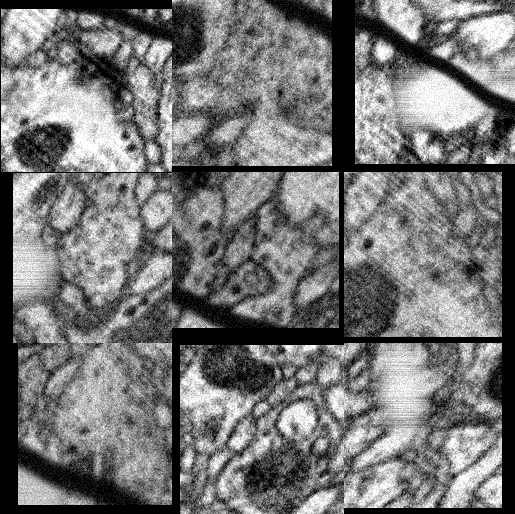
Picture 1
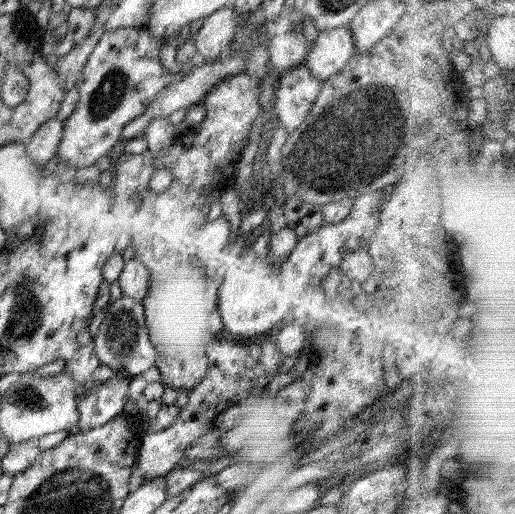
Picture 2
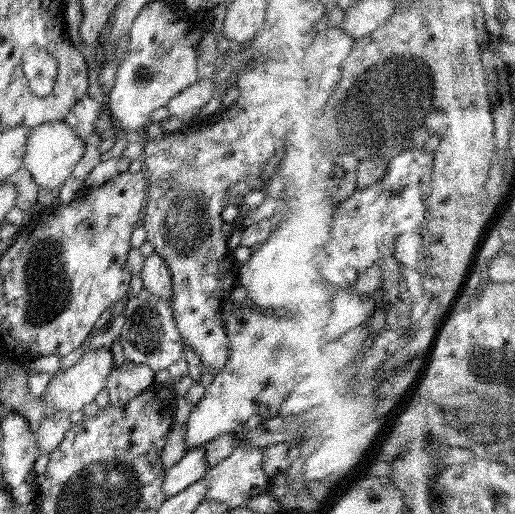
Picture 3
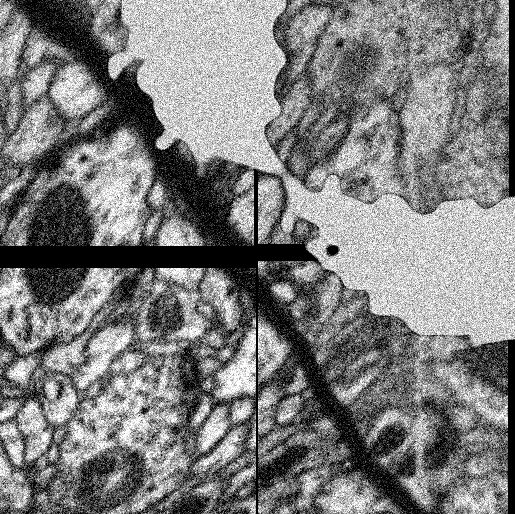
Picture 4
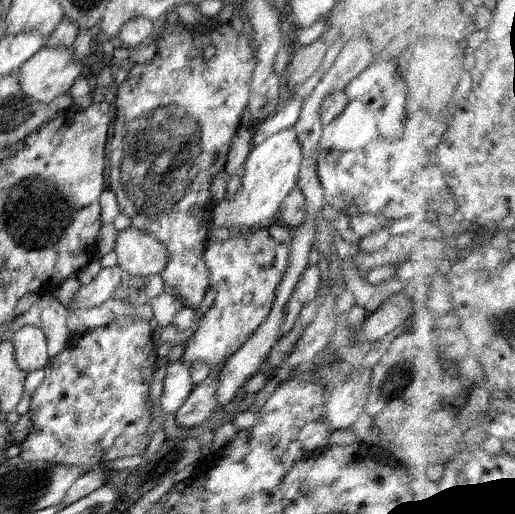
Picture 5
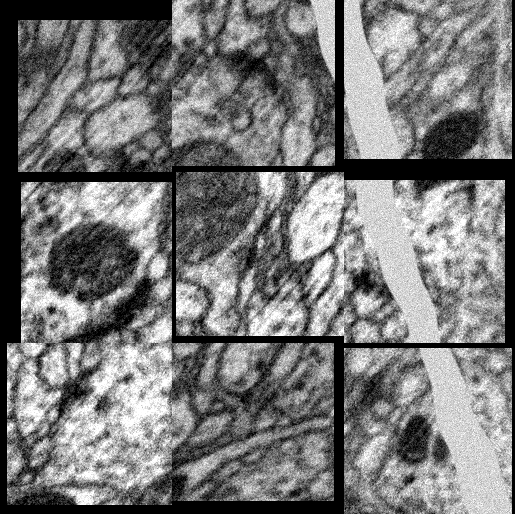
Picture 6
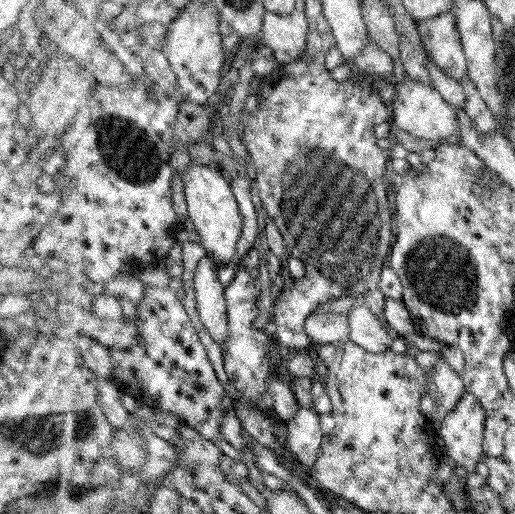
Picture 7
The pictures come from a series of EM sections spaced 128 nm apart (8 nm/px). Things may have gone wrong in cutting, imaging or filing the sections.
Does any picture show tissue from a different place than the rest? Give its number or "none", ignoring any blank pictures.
none

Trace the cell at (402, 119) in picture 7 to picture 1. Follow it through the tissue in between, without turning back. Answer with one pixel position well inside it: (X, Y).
(32, 19)

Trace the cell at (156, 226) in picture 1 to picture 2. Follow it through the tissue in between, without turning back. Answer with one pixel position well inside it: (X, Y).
(286, 53)

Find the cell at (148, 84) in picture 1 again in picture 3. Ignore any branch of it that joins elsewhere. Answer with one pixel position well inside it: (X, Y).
(151, 338)

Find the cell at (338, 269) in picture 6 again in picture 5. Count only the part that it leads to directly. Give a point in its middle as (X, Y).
(355, 57)

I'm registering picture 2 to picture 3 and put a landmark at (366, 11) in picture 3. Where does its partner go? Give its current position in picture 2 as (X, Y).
(338, 45)

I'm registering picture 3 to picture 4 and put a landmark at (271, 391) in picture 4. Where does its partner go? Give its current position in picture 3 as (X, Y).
(263, 433)

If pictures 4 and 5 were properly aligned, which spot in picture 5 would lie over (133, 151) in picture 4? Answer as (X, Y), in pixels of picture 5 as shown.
(86, 153)

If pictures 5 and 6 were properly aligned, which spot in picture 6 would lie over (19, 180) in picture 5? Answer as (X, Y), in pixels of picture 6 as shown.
(63, 232)

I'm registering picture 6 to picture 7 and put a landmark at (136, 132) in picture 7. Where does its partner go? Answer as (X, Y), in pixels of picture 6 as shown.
(438, 120)

